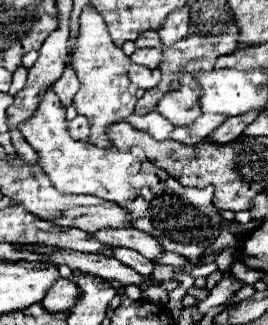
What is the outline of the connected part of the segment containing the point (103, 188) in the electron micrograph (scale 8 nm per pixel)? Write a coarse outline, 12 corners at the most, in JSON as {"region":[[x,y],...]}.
{"region":[[46,88],[18,124],[62,194],[120,204],[198,262],[222,226],[212,186],[186,188],[140,146],[74,140]]}

